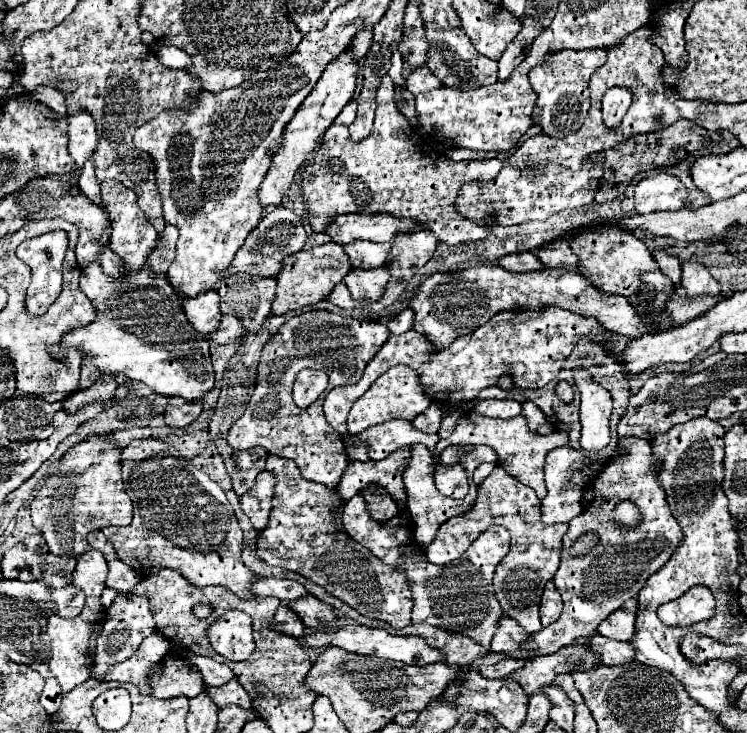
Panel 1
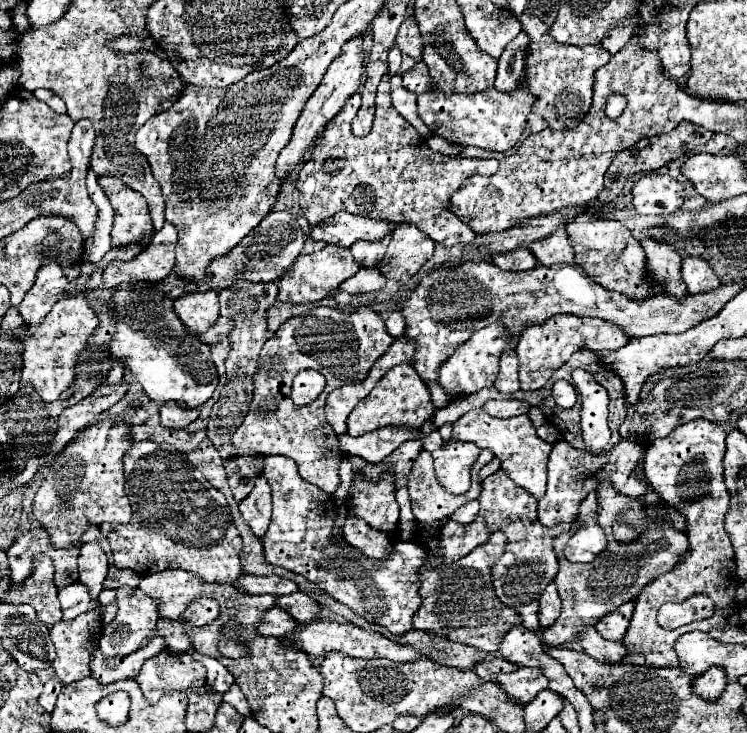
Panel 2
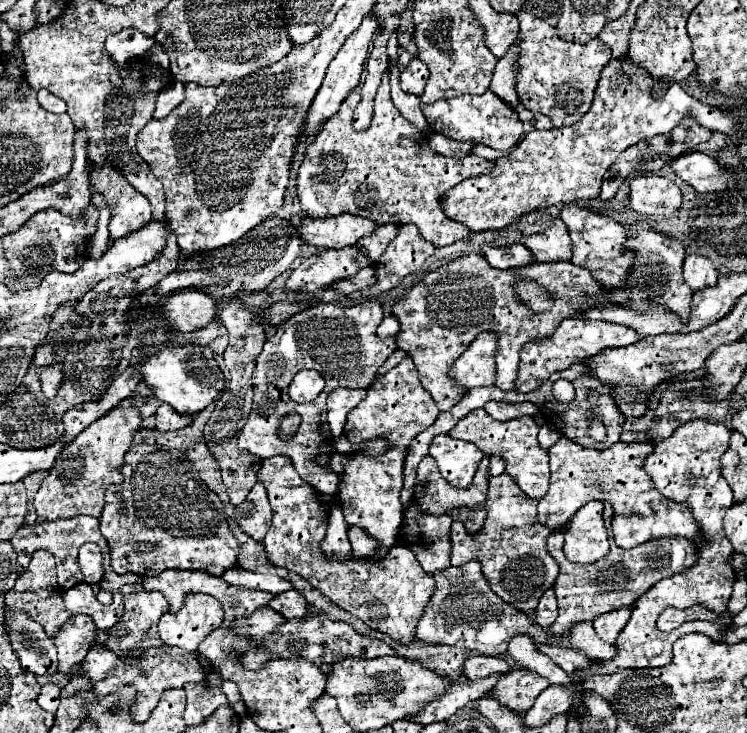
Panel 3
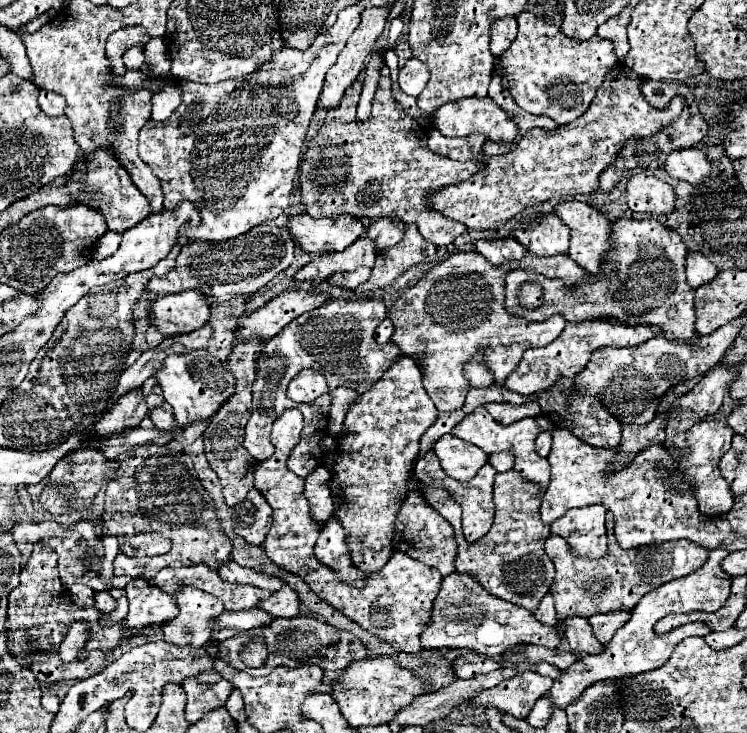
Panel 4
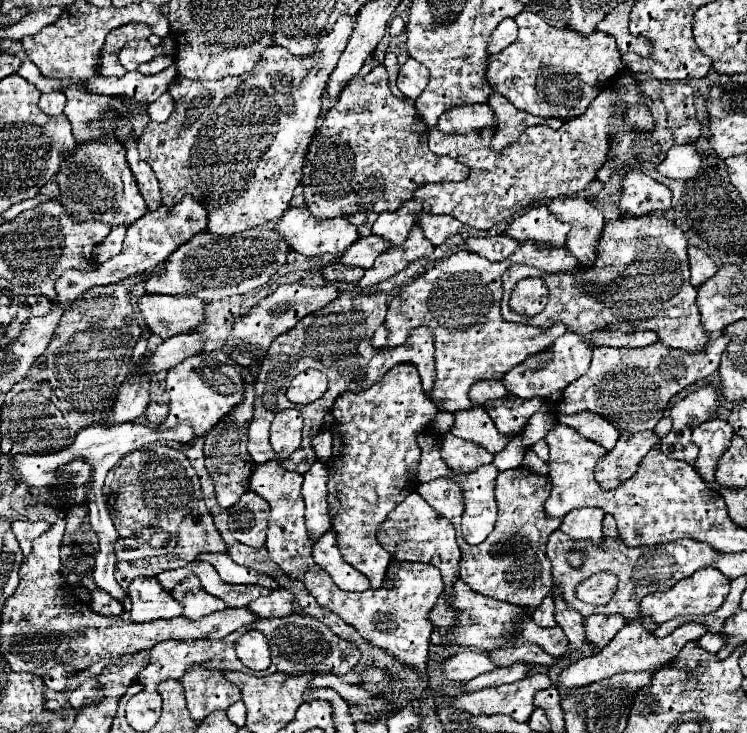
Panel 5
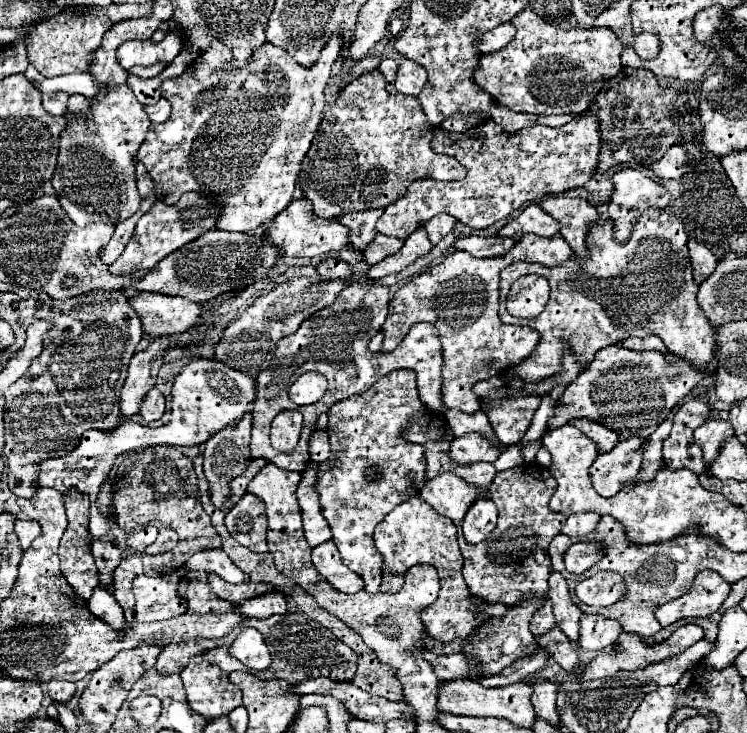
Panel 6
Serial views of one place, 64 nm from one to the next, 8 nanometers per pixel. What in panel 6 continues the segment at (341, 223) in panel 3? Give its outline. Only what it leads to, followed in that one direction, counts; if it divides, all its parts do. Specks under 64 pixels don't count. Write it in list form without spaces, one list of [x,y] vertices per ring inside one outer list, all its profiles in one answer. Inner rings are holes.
[[[300,198],[300,200],[292,200],[290,206],[286,206],[286,210],[282,210],[282,214],[278,214],[270,222],[270,226],[264,230],[264,238],[272,246],[280,246],[278,254],[282,254],[282,256],[312,258],[312,256],[330,254],[330,252],[338,252],[338,250],[346,248],[348,246],[348,228],[336,220],[324,220],[324,218],[316,216],[312,210],[312,204],[306,198]]]

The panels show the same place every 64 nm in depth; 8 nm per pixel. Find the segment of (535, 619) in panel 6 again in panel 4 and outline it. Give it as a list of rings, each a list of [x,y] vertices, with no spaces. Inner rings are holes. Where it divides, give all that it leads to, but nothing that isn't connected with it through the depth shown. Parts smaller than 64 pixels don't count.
[[[546,594],[538,606],[538,610],[534,612],[536,620],[546,624],[546,626],[556,626],[558,624],[558,618],[556,618],[556,610],[554,610],[554,598],[552,594]]]

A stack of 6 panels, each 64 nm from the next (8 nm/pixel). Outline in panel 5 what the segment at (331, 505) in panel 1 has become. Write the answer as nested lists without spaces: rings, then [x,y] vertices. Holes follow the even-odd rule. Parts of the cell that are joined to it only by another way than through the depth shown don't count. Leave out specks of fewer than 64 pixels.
[[[282,410],[270,428],[270,444],[278,452],[278,456],[288,456],[300,446],[302,432],[302,414],[300,410]],[[278,460],[258,464],[256,472],[250,478],[248,488],[270,504],[268,540],[266,540],[266,550],[270,558],[282,568],[286,576],[300,580],[306,586],[306,590],[318,600],[320,606],[332,610],[346,624],[354,626],[364,640],[386,650],[402,666],[414,666],[414,670],[426,682],[424,688],[430,688],[426,674],[430,630],[432,630],[428,612],[432,610],[444,588],[440,570],[420,562],[402,562],[402,564],[390,562],[384,582],[394,582],[396,584],[394,588],[380,586],[378,590],[364,590],[364,592],[340,590],[332,582],[332,578],[312,560],[312,542],[304,526],[304,502],[300,496],[300,486],[302,486],[302,474],[284,470]]]

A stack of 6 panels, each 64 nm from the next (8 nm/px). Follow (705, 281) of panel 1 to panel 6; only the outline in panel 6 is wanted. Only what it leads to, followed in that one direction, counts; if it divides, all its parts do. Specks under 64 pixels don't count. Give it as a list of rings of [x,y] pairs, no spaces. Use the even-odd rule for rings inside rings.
[[[694,238],[688,240],[688,252],[690,252],[690,260],[692,260],[694,280],[700,284],[708,278],[708,274],[712,274],[712,270],[718,264],[718,258],[704,244],[696,242]]]

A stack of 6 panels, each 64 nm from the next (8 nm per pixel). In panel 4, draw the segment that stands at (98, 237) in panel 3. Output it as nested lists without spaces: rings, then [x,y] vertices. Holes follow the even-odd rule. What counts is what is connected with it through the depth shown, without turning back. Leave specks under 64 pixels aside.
[[[108,230],[108,232],[98,240],[92,258],[94,258],[94,260],[104,260],[104,258],[108,258],[110,254],[114,254],[114,252],[118,250],[118,246],[120,246],[120,238],[122,238],[122,236],[120,236],[118,232],[110,232],[110,230]]]

